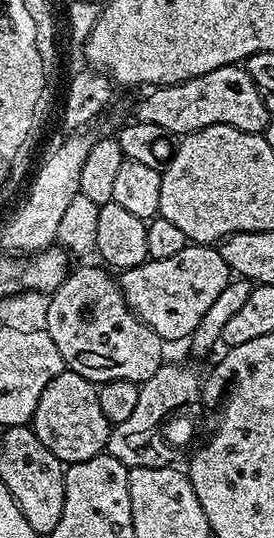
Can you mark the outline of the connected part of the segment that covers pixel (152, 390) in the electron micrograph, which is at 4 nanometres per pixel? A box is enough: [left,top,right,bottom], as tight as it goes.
[106,363,201,468]

